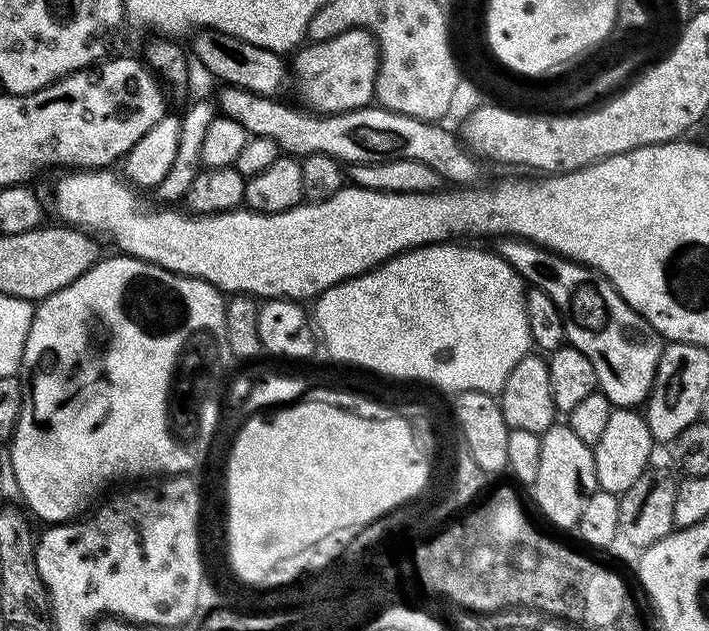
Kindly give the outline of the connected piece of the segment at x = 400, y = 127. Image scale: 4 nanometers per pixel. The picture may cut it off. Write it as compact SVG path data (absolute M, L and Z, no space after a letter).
M227 86L219 90L219 111L234 118L234 122L242 122L249 137L261 136L273 140L281 153L297 158L326 154L344 166L410 158L410 162L426 162L426 166L433 167L443 181L454 186L474 186L481 181L483 163L465 148L457 135L455 137L439 123L398 114L395 107L369 106L321 116L307 110L298 112L283 104L280 98L259 96L250 90Z

